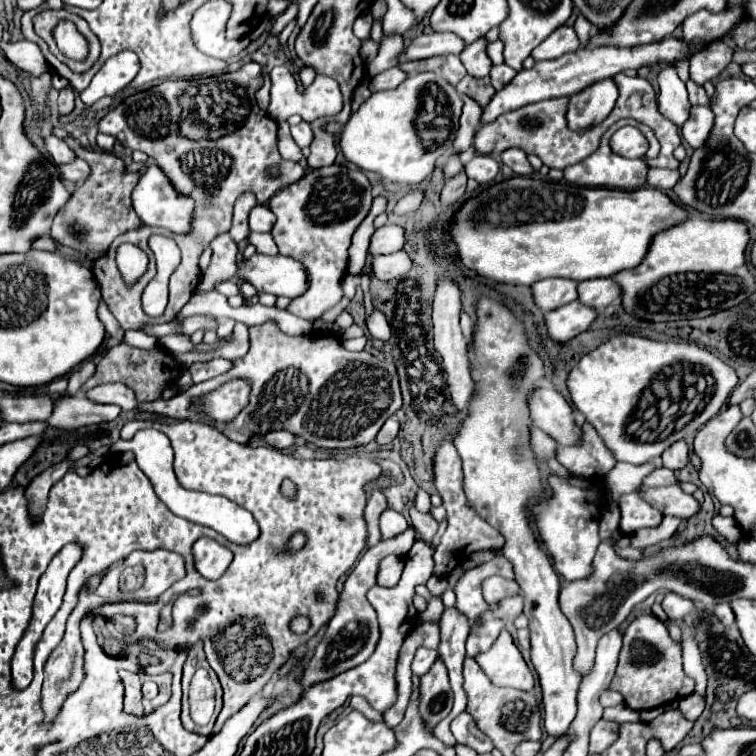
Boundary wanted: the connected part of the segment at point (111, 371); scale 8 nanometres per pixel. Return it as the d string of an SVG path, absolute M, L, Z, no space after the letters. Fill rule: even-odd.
M116 344L102 356L102 360L96 366L94 376L82 384L82 392L88 392L90 388L108 384L108 382L124 382L130 388L134 388L138 402L158 400L158 398L162 398L162 390L172 386L174 380L178 380L178 376L180 376L180 366L176 364L174 356L170 352L166 352L160 344L152 350L140 350L140 348L134 348L128 344ZM146 394L152 394L152 396L146 396Z

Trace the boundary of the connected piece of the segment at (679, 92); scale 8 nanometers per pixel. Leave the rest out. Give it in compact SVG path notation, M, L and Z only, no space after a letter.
M664 66L658 76L660 94L658 94L658 108L664 118L674 122L676 126L682 126L686 122L686 116L690 114L690 102L684 82L678 78L674 66Z

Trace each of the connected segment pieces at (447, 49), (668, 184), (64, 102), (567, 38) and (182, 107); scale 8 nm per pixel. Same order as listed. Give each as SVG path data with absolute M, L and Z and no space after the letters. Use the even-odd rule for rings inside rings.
M422 32L412 40L412 44L402 52L402 60L422 60L432 56L460 54L466 42L450 32Z
M662 168L648 170L648 186L654 186L658 190L670 190L678 180L680 180L678 170L662 170Z
M70 84L64 90L60 90L60 96L57 98L60 114L70 114L74 110L74 93L75 90Z
M560 26L556 28L540 46L534 48L532 56L534 60L554 60L566 52L574 52L580 48L580 42L578 42L578 36L574 32L572 26Z
M250 62L236 72L220 74L214 78L194 78L194 80L166 80L160 86L136 92L128 96L120 106L110 110L100 122L98 128L104 134L118 138L124 148L142 150L160 166L160 170L168 176L174 190L182 196L194 198L194 218L188 234L174 234L164 228L152 228L142 224L136 230L124 232L118 236L108 252L92 262L94 278L100 284L102 298L110 304L116 320L124 330L138 330L142 324L164 324L174 318L182 310L182 306L190 300L198 280L200 280L200 254L210 246L210 242L230 230L232 224L232 208L236 198L242 192L254 192L258 196L258 204L268 202L278 190L300 180L304 170L298 162L288 162L278 154L276 148L276 132L278 124L256 104L256 90L264 84L262 66ZM278 166L278 176L270 176L268 168ZM152 234L172 236L180 250L182 262L174 270L169 280L169 298L162 316L152 318L144 314L140 296L146 284L154 278L154 254L148 248L148 238ZM124 242L132 242L142 248L150 256L148 270L130 286L122 280L120 270L116 268L116 248Z

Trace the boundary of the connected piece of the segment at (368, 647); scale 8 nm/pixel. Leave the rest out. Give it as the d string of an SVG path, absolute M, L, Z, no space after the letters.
M408 528L402 536L396 536L394 540L380 540L376 546L370 546L366 550L366 554L360 558L356 568L346 578L344 590L340 592L340 600L336 604L336 614L328 622L328 630L326 630L324 638L320 640L320 644L316 646L314 656L308 660L308 664L302 670L302 676L300 676L302 688L310 688L312 684L330 680L330 678L338 676L340 672L346 672L346 670L362 664L366 658L370 658L370 654L376 648L376 642L378 642L380 634L378 634L376 610L366 600L366 592L376 584L376 574L378 574L380 560L386 558L388 554L404 556L412 548L414 540L416 540L414 538L414 530Z

